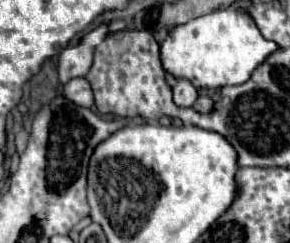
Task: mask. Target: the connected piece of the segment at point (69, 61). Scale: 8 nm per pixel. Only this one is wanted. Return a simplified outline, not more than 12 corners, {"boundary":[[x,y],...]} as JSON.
{"boundary":[[107,26],[83,36],[59,56],[59,82],[85,76]]}

